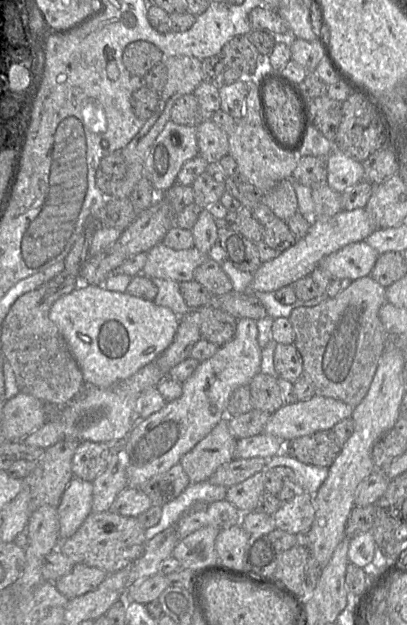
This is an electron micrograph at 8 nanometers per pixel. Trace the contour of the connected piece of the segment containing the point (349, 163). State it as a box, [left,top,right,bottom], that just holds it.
[327,150,363,193]

